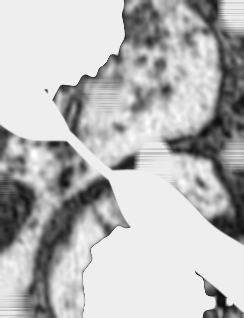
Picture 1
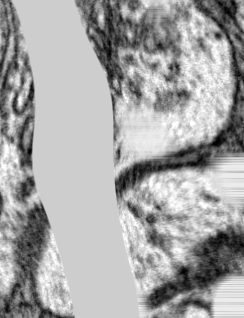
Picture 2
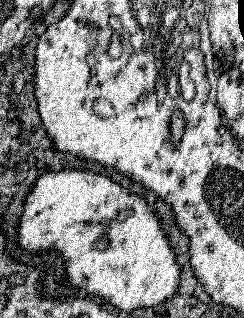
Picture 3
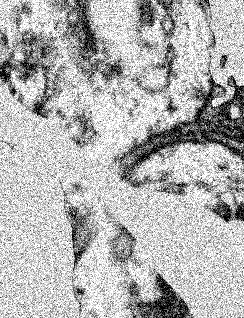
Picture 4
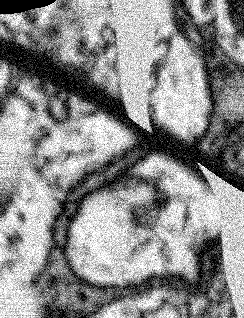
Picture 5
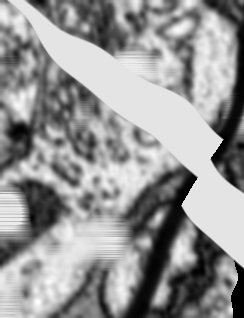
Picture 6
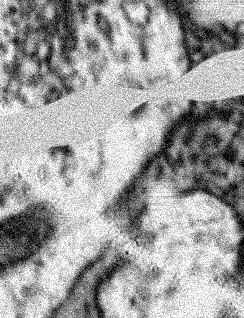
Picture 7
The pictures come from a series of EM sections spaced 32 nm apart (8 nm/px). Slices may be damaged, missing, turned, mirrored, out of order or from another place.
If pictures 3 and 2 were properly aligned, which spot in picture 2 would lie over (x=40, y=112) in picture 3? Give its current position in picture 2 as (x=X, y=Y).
(x=232, y=103)

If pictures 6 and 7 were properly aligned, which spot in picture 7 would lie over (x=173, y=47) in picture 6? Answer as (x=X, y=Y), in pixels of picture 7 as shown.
(x=132, y=29)

